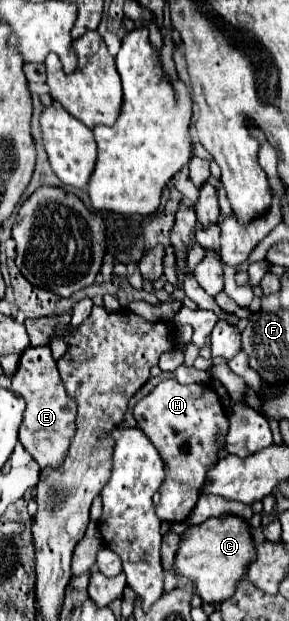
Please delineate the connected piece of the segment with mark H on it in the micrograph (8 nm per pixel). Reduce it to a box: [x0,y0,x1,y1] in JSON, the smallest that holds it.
[134,379,228,523]

